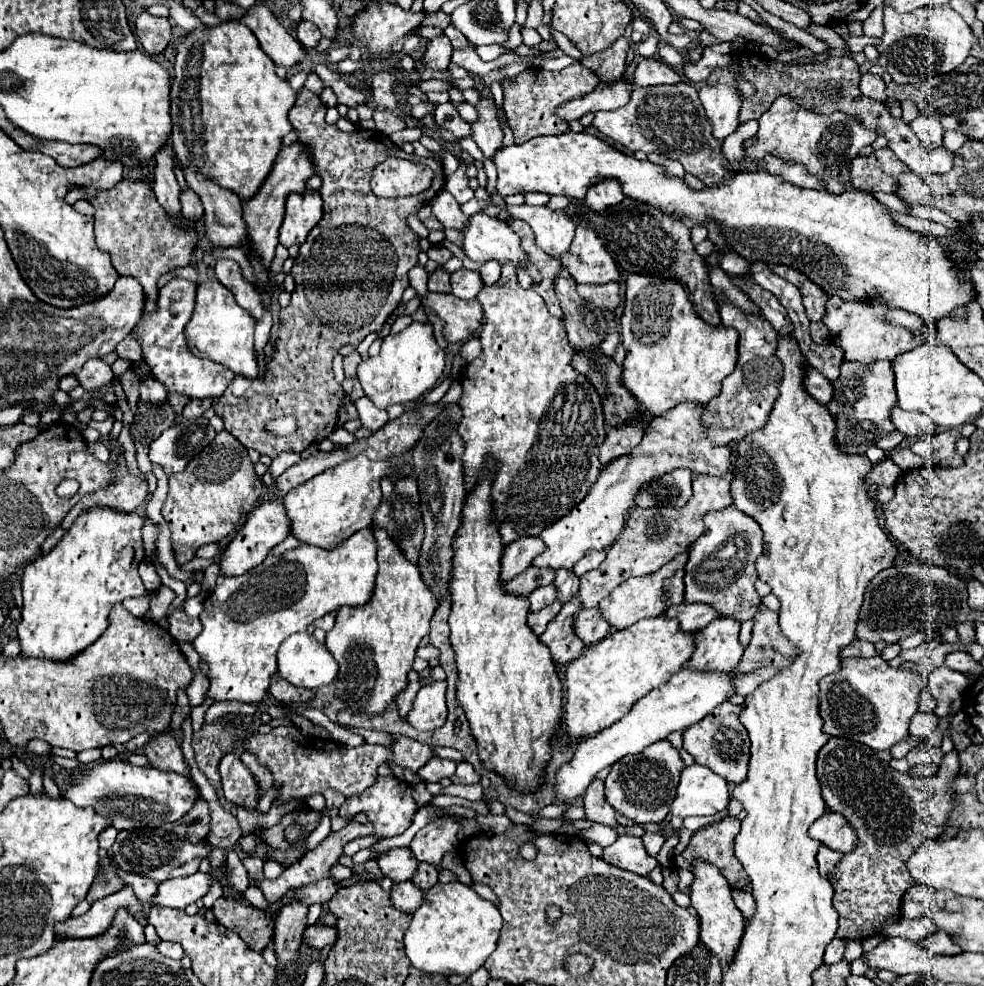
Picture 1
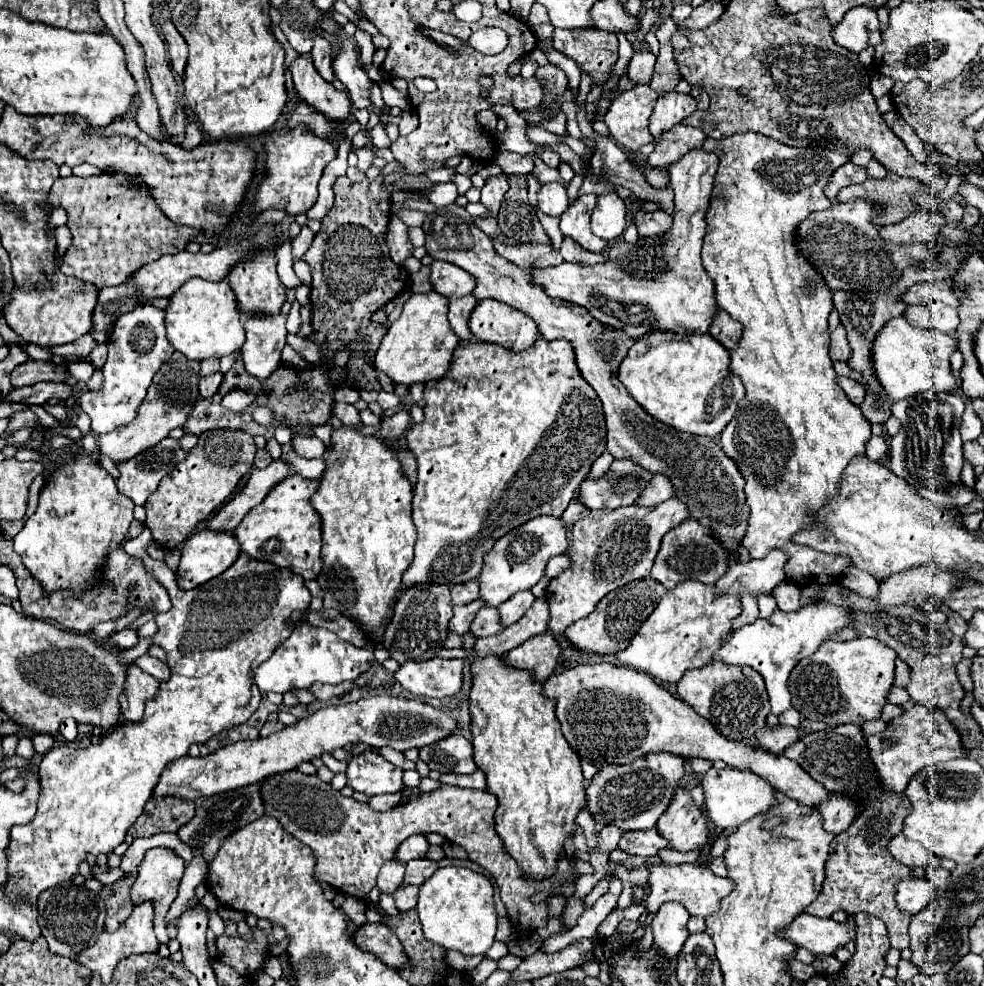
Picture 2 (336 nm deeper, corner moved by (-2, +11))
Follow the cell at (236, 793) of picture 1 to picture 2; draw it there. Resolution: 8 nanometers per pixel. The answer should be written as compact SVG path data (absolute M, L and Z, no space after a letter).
M292 770L266 778L262 784L262 798L266 802L266 814L276 816L278 822L294 838L314 850L314 856L318 860L314 870L316 880L328 882L332 888L362 900L368 900L370 890L376 886L380 866L394 856L402 840L412 834L436 832L446 840L462 846L472 862L480 864L492 874L502 890L500 896L506 904L510 922L520 928L520 932L532 934L536 928L548 922L548 910L546 902L532 904L530 896L534 892L566 884L572 878L576 866L576 860L568 856L558 862L558 874L552 878L532 882L524 876L518 876L518 864L508 856L502 840L496 834L494 812L498 800L490 792L466 790L458 786L440 786L438 790L424 792L418 798L408 800L406 804L390 808L388 812L376 812L368 804L360 804L354 798L342 796L318 776L308 776L300 770Z

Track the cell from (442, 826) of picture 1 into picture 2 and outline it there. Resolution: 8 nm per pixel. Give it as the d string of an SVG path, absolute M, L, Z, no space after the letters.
M416 834L416 836L406 838L406 840L398 846L398 850L396 850L396 854L394 854L394 860L406 864L406 862L416 860L416 858L426 858L426 852L428 852L428 842L426 842L426 838L424 838L422 834Z

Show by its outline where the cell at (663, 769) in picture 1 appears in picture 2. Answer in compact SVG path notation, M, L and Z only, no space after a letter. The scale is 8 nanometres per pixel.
M658 752L634 760L626 766L606 766L592 778L586 788L586 810L600 824L614 824L626 832L654 828L658 818L668 808L676 786L684 774L684 760L680 756Z

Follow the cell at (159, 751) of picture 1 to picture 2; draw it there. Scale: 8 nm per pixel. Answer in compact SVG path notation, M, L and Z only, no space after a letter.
M130 664L128 668L128 680L124 688L124 696L120 698L122 706L122 718L130 722L138 722L144 714L146 700L154 698L158 692L158 680L144 670L140 670L136 664Z

